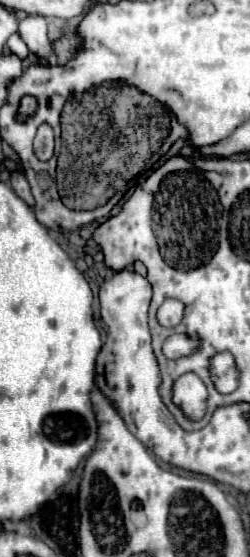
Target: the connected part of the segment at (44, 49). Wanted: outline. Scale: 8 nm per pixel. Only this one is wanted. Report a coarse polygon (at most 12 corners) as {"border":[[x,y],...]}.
{"border":[[23,18],[19,34],[31,52],[51,56],[47,18]]}

